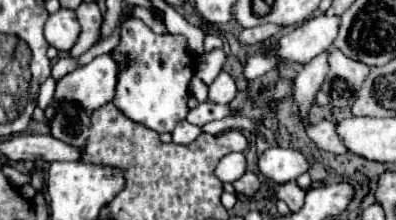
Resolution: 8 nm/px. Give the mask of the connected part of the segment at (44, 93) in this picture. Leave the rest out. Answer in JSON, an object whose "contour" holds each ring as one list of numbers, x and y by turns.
{"contour":[[49,77,49,79,41,85,41,91,39,91,39,97,37,97,37,105,39,105,43,111,45,111,47,105,51,103,53,93,55,93,55,79]]}

